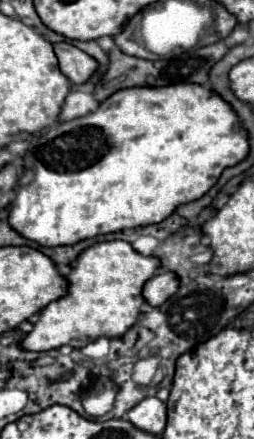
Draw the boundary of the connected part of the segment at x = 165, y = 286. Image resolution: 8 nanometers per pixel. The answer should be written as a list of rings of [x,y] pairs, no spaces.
[[[160,271],[156,273],[154,277],[150,277],[146,283],[144,283],[144,289],[142,289],[142,297],[148,305],[152,307],[158,307],[162,305],[170,295],[174,295],[178,291],[178,277],[172,273],[172,271]]]

